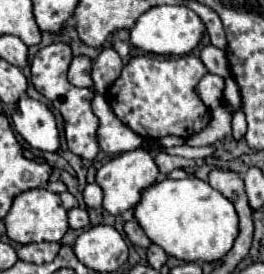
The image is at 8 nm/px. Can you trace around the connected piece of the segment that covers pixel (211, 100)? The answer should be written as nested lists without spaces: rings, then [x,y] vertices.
[[[206,74],[196,86],[196,94],[210,110],[222,106],[224,104],[224,78],[218,78],[216,74]]]

